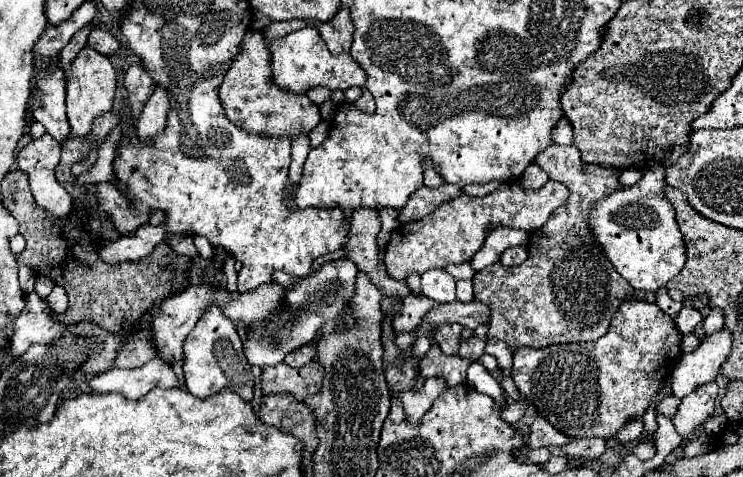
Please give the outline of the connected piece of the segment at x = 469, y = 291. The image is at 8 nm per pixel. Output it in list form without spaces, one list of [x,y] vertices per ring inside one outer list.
[[[469,279],[457,281],[457,299],[461,303],[471,303],[473,301],[473,283]]]

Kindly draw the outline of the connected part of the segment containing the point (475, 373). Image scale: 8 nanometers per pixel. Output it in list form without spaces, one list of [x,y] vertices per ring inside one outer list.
[[[479,361],[471,363],[471,367],[467,371],[467,383],[473,385],[477,391],[481,391],[481,393],[485,393],[489,397],[499,399],[501,403],[505,401],[505,393],[501,389],[501,385],[491,377],[491,373]]]

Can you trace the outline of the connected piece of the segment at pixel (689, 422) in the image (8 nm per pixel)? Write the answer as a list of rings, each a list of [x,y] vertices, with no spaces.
[[[707,383],[701,385],[699,389],[695,389],[695,393],[691,393],[691,397],[685,397],[677,409],[677,413],[673,415],[673,423],[675,423],[675,431],[683,437],[685,445],[691,435],[705,423],[711,419],[713,409],[715,409],[715,401],[717,401],[717,385],[715,383]]]

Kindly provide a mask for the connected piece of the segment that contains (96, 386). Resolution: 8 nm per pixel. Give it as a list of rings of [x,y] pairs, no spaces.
[[[151,359],[135,369],[111,369],[109,373],[99,373],[89,381],[89,387],[93,393],[121,393],[125,399],[139,399],[155,387],[177,387],[177,377],[173,369],[167,369],[159,359]]]

